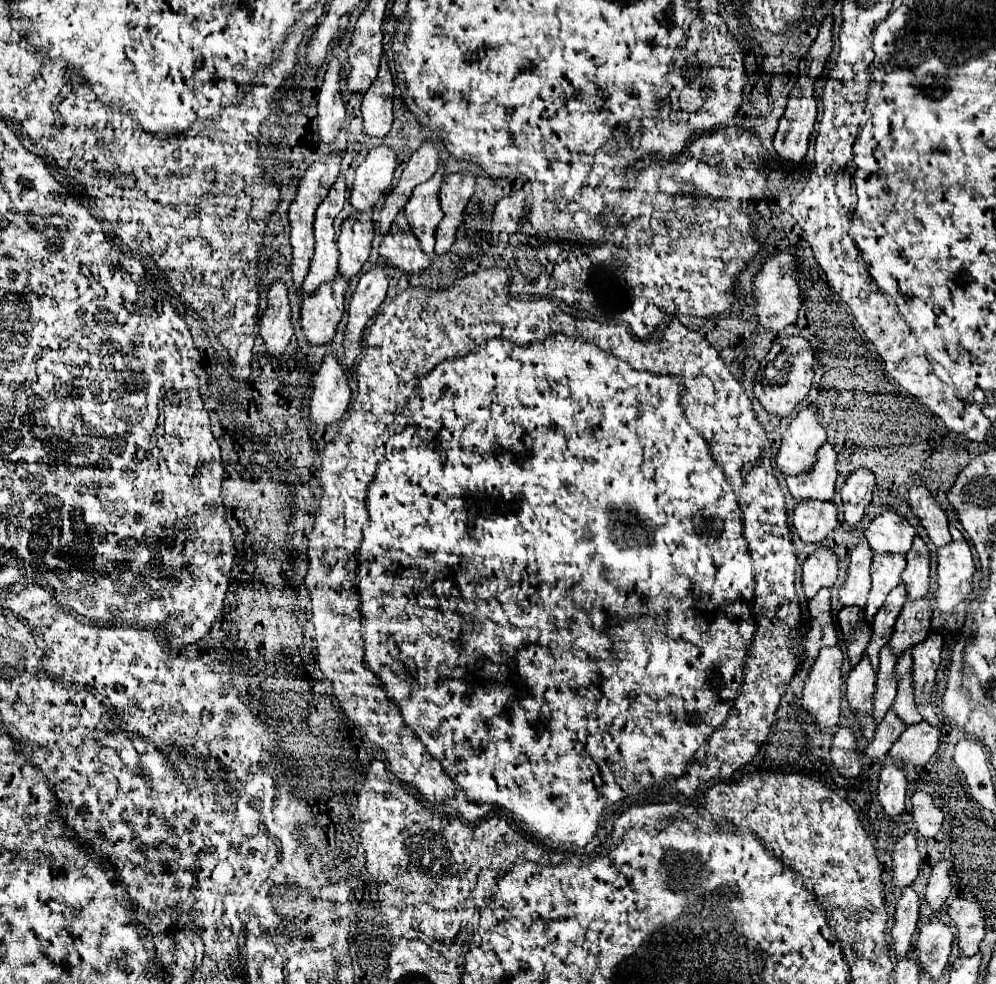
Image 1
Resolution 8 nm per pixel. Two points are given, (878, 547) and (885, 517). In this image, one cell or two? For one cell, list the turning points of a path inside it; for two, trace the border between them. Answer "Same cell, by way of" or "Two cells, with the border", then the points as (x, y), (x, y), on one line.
Same cell, by way of (885, 545)

